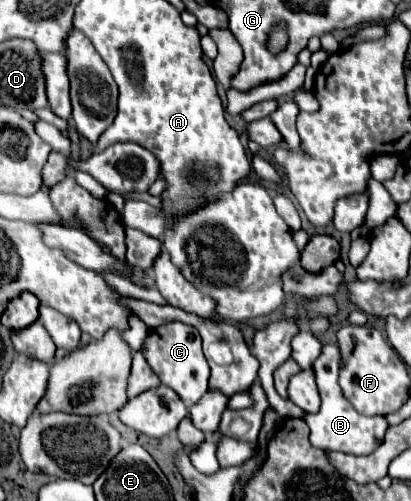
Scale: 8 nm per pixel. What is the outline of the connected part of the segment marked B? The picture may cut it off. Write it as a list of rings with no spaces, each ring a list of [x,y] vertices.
[[[327,344],[323,348],[321,356],[313,364],[315,380],[317,380],[319,394],[321,394],[321,408],[319,408],[319,412],[305,416],[305,422],[311,428],[309,440],[313,446],[317,446],[321,450],[335,450],[335,452],[345,452],[345,454],[353,454],[353,456],[363,456],[363,454],[373,452],[381,444],[389,424],[387,424],[385,416],[375,416],[375,418],[361,416],[349,404],[349,400],[345,400],[345,396],[337,384],[339,362],[341,362],[339,348],[335,344]]]

